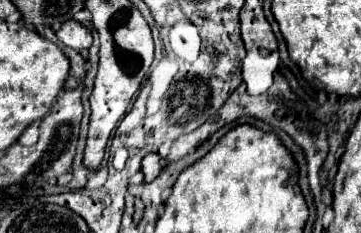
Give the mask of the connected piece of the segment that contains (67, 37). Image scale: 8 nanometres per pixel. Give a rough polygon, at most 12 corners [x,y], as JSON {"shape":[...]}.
{"shape":[[78,21],[58,29],[64,45],[76,51],[92,45],[92,33]]}

